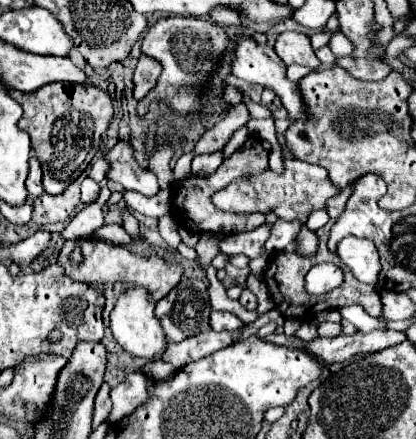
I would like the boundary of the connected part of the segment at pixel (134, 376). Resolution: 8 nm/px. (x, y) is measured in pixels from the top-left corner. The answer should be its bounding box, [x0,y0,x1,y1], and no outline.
[108,373,148,423]

